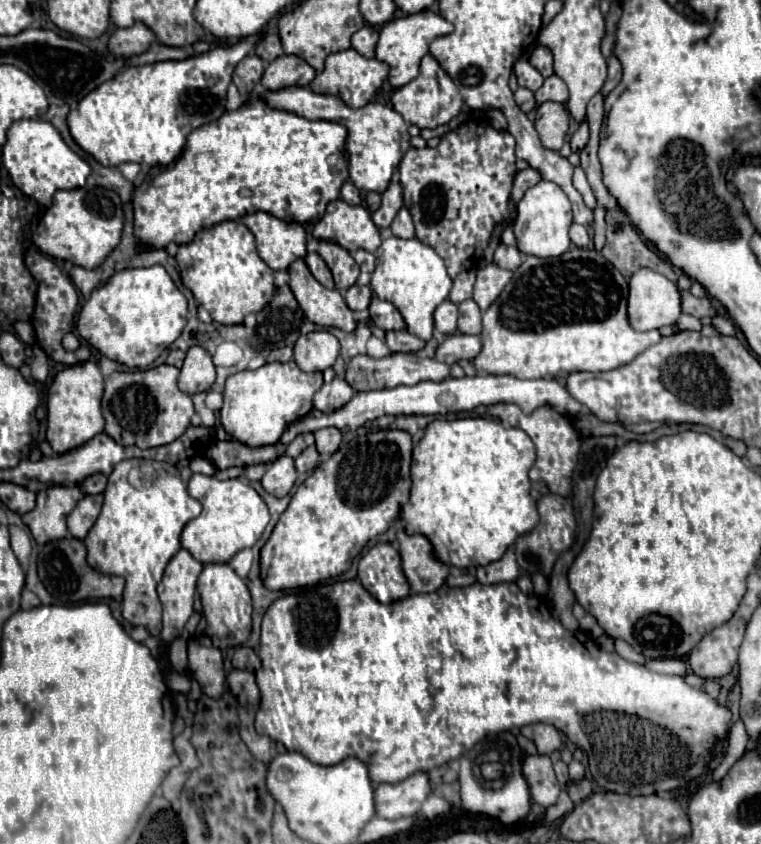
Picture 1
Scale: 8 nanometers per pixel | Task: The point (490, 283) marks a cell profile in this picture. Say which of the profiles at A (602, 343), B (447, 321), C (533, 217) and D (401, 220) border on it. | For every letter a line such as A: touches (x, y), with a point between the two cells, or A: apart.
A: touches (500, 294)
B: apart
C: apart
D: apart

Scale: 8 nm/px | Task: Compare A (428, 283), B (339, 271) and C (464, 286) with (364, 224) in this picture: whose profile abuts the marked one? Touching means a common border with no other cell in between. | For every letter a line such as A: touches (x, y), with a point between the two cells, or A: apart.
A: touches (379, 245)
B: touches (338, 243)
C: apart

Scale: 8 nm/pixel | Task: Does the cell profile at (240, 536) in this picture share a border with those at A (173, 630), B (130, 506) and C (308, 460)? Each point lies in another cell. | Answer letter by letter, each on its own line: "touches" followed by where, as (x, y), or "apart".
A: touches (191, 555)
B: touches (194, 516)
C: apart

